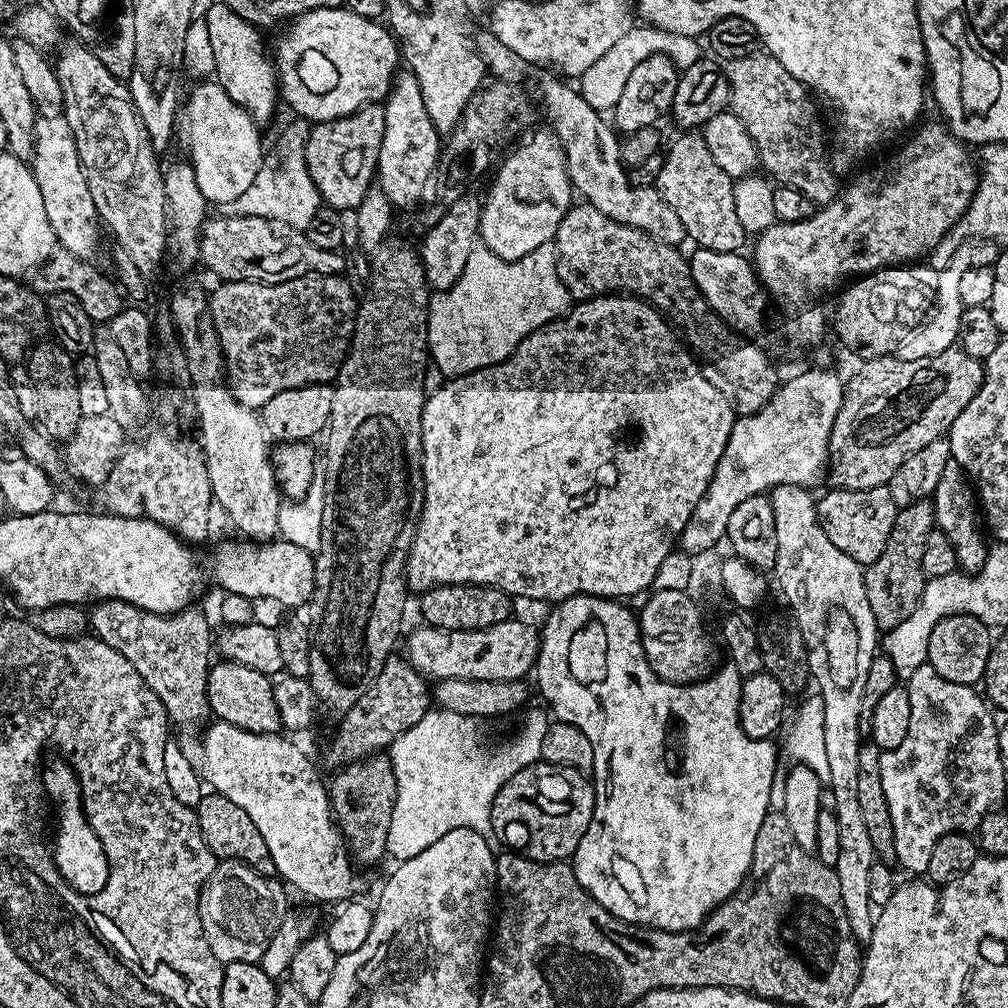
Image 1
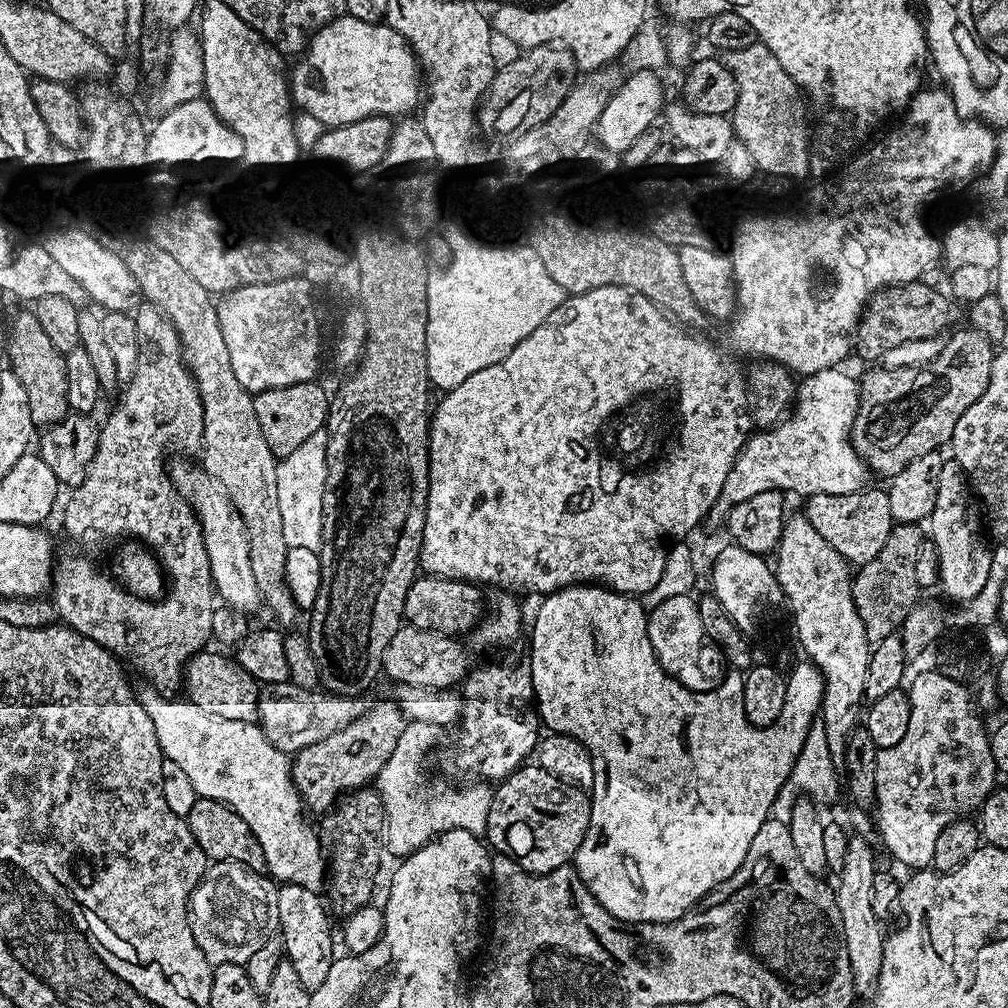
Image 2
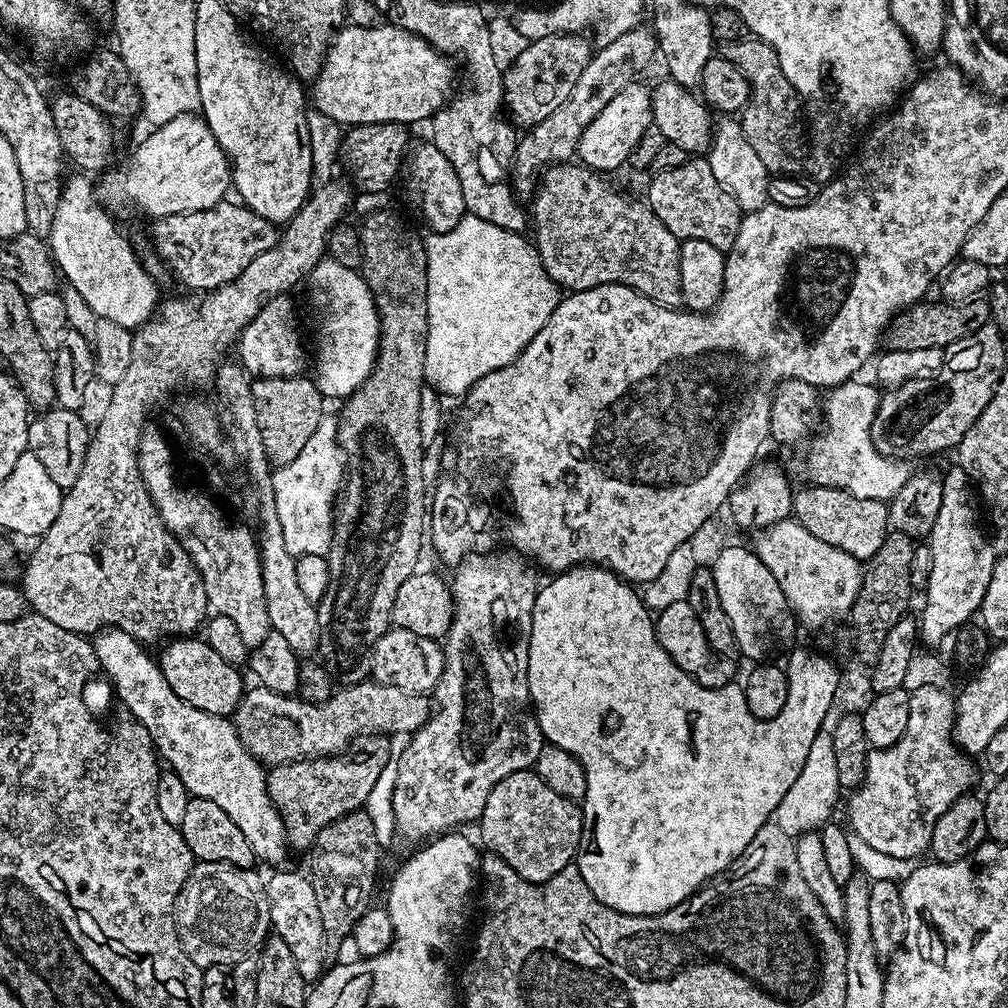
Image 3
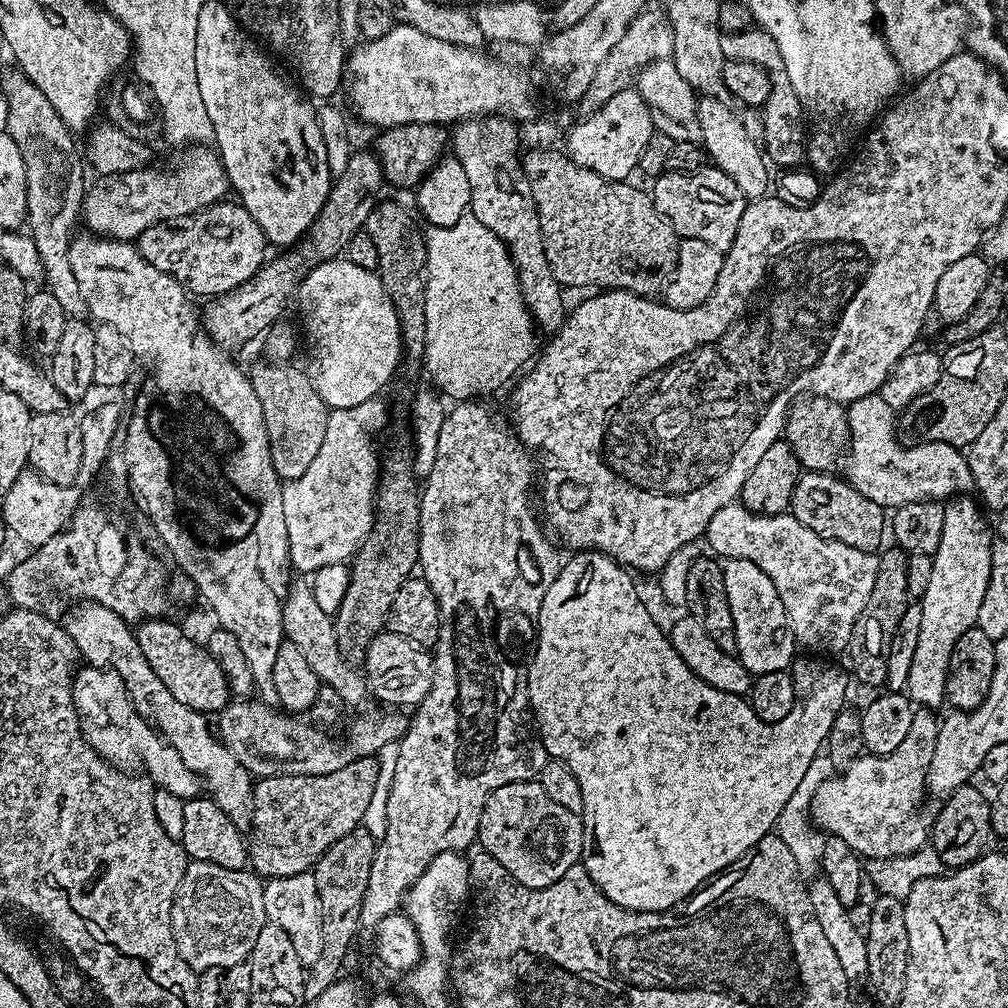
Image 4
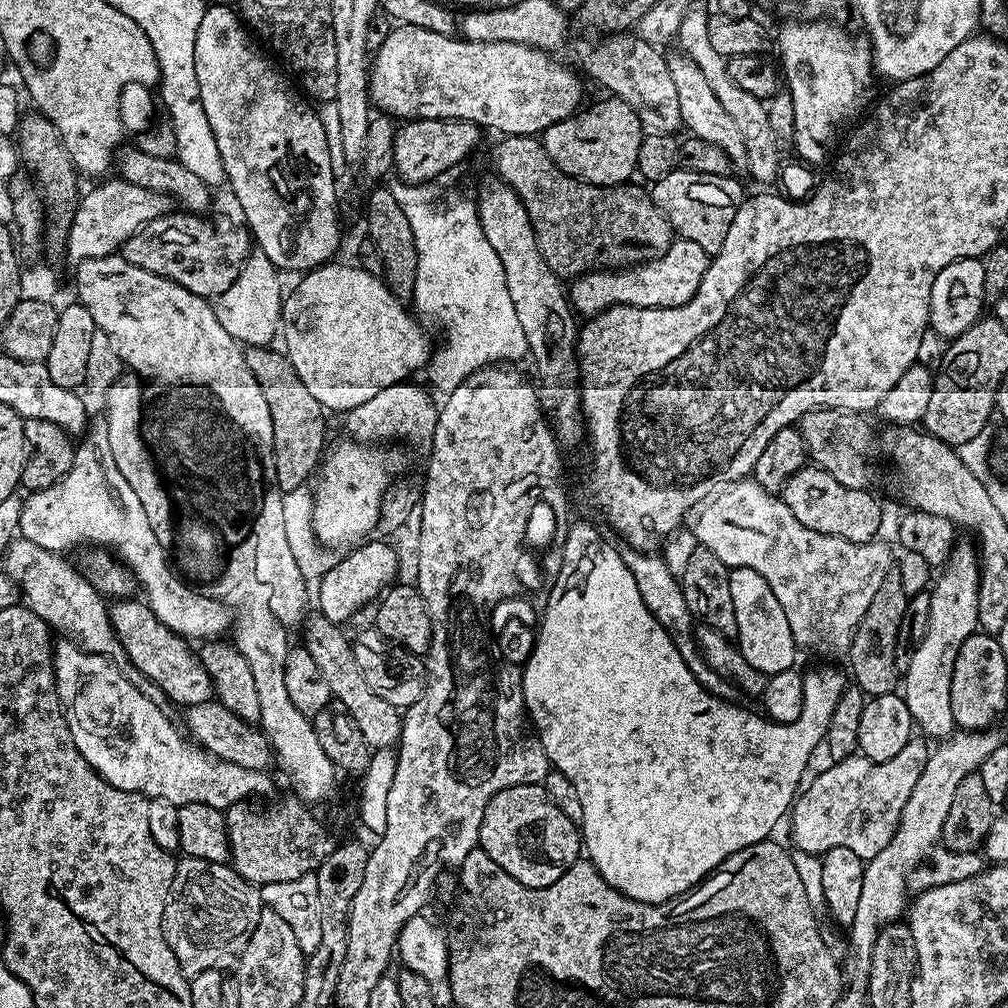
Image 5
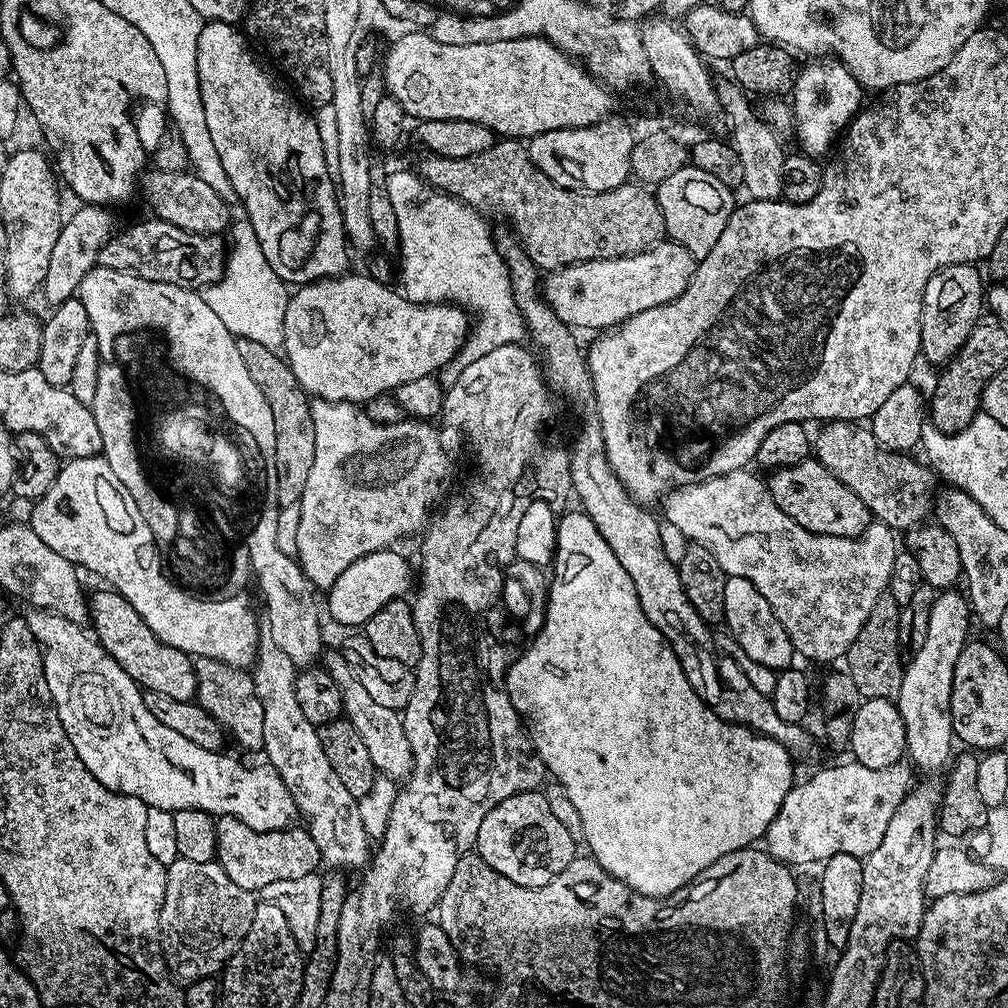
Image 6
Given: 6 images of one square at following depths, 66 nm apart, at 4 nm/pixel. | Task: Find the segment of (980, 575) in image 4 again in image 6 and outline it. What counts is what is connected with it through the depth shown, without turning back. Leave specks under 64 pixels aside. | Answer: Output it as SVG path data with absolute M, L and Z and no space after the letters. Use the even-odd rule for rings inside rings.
M944 590L937 595L930 610L926 642L922 642L922 646L911 653L902 678L902 690L895 699L902 714L902 722L906 722L907 759L919 771L920 768L924 772L936 772L940 767L943 769L953 755L951 684L954 682L954 664L958 660L958 654L962 654L964 644L970 640L970 605L967 599L958 593L956 590Z

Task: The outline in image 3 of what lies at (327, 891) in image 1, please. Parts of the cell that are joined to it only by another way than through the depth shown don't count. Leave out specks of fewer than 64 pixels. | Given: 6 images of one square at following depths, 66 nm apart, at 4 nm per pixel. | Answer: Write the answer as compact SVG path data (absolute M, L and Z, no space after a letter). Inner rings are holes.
M118 628L101 630L94 636L96 663L110 681L115 697L132 711L152 740L159 759L182 778L189 797L215 802L230 814L261 861L276 864L286 851L285 823L270 795L270 780L264 777L265 765L240 741L231 719L206 714L190 702L182 702L162 674L159 663L147 656L145 645Z

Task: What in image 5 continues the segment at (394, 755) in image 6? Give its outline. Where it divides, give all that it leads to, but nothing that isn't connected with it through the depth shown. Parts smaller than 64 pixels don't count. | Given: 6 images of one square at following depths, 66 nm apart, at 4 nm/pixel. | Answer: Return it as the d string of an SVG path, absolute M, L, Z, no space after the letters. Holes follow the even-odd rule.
M312 614L302 625L304 640L302 646L314 658L319 672L330 686L333 699L354 718L362 732L364 741L372 750L391 749L400 738L403 717L401 711L387 703L385 699L374 694L374 690L366 683L358 662L354 659L351 641L346 638L344 630L337 624L330 622L325 616Z

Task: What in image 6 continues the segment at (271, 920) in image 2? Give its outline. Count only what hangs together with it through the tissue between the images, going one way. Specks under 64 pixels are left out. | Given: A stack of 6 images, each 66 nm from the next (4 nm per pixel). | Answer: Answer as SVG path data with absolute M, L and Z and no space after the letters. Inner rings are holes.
M177 857L174 863L167 865L166 893L163 895L162 910L159 911L159 926L161 951L171 975L186 984L217 975L244 941L254 920L257 903L257 895L235 885L214 860L194 862Z

